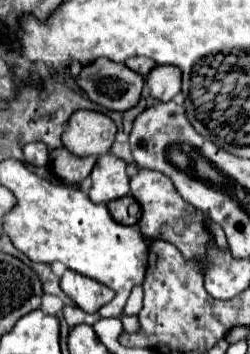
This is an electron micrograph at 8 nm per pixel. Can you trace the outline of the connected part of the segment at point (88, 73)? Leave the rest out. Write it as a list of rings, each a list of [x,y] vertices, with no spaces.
[[[97,60],[97,64],[83,68],[75,82],[87,92],[91,102],[117,112],[137,106],[145,84],[137,72],[111,60]]]

